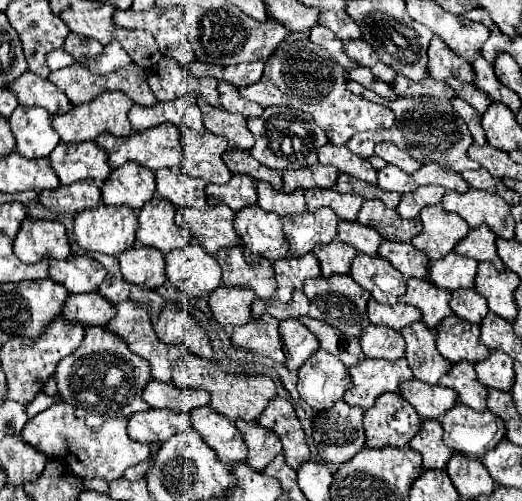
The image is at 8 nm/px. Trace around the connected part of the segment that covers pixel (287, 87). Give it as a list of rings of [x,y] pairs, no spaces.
[[[299,39],[281,45],[265,61],[259,83],[241,87],[239,93],[249,101],[257,101],[261,107],[283,105],[313,115],[315,123],[327,133],[329,141],[335,145],[345,145],[355,133],[389,129],[393,125],[393,111],[389,107],[353,95],[351,91],[347,91],[345,83],[345,69],[335,59],[331,59],[323,47],[317,47],[309,39]]]

